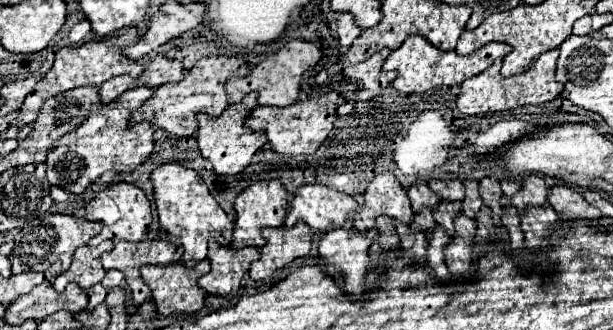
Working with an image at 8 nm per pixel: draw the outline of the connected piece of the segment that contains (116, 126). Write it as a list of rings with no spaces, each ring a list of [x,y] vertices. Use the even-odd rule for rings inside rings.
[[[137,87],[135,101],[111,101],[91,111],[87,119],[67,135],[63,135],[47,155],[47,179],[51,185],[57,185],[73,195],[79,195],[105,171],[133,171],[153,153],[153,125],[129,123],[133,109],[141,107],[155,89]]]

